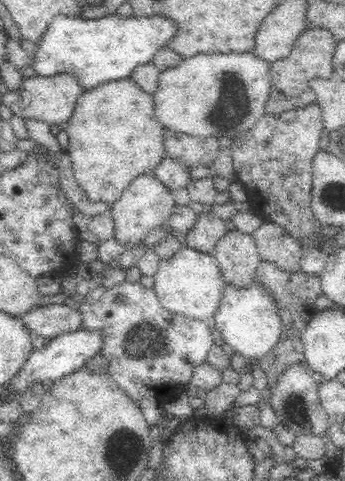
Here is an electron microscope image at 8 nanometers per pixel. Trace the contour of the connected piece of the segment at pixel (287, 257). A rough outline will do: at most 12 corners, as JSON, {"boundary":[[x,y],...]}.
{"boundary":[[267,220],[252,236],[261,258],[299,268],[292,232]]}

